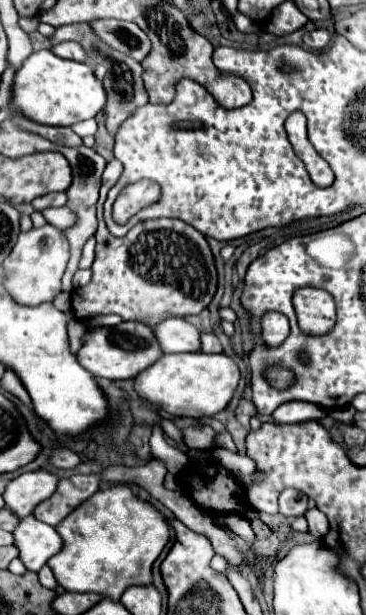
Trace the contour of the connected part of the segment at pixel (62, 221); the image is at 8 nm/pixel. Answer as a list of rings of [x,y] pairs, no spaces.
[[[49,207],[49,209],[43,211],[43,217],[47,219],[47,223],[51,223],[59,229],[69,229],[77,221],[75,213],[71,213],[69,207]]]

